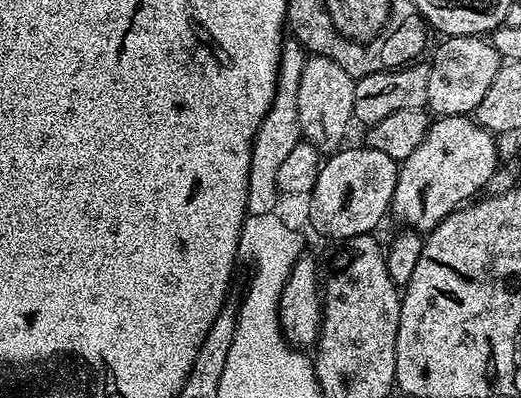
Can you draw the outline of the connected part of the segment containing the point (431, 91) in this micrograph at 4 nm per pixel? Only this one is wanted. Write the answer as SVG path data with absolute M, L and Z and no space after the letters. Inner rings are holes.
M450 34L434 52L434 60L429 61L428 98L426 108L435 117L464 116L473 113L480 106L492 78L503 66L503 58L489 39L478 34ZM434 111L434 112L433 112Z

